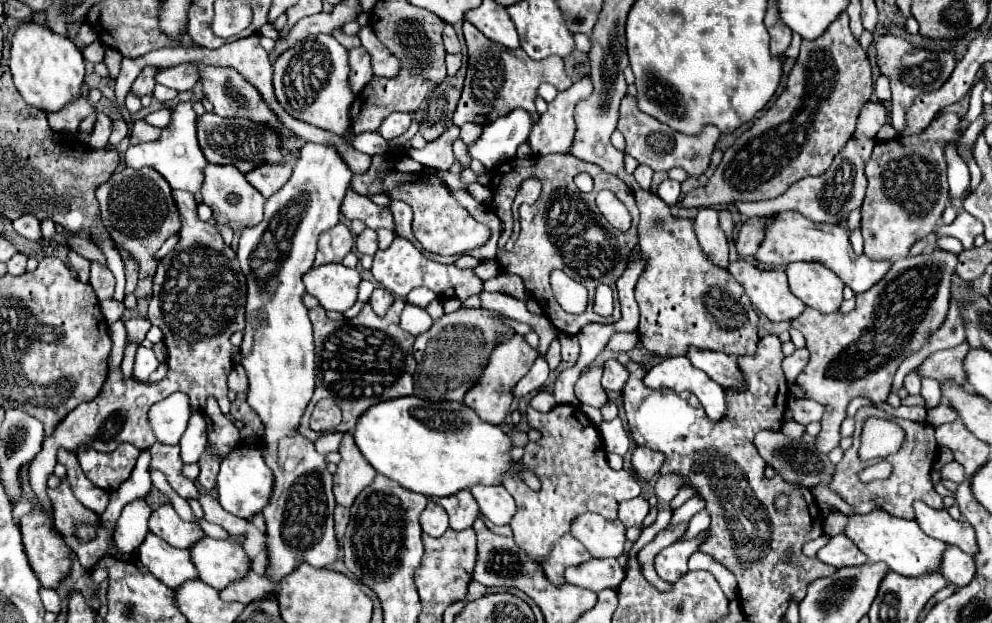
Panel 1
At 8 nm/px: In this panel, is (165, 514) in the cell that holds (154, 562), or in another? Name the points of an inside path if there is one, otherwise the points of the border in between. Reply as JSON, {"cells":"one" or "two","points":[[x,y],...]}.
{"cells":"two","points":[[149,530],[162,536],[162,539],[165,539],[170,545],[178,549],[188,550]]}

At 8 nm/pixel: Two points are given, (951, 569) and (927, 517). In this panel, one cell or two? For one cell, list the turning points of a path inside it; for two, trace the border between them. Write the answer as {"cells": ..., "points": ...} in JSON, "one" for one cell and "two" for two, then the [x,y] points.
{"cells":"two","points":[[947,544],[955,545],[956,547],[962,549],[964,553],[969,553],[970,555],[973,555]]}

